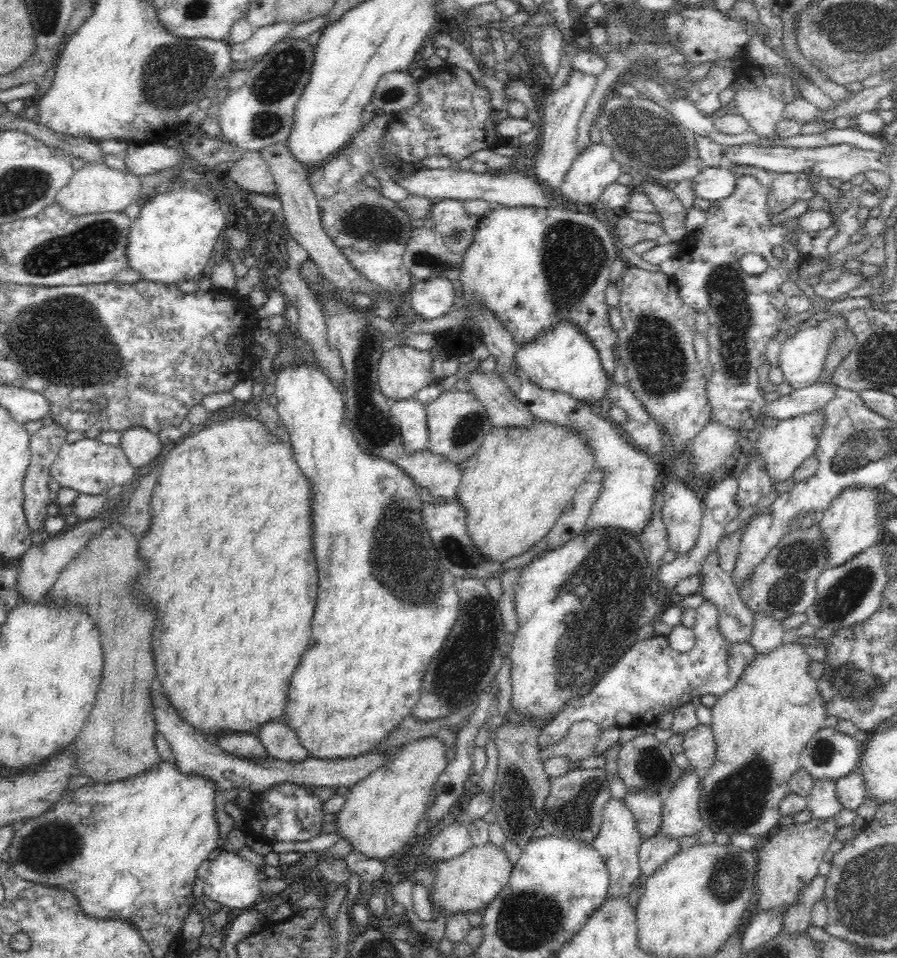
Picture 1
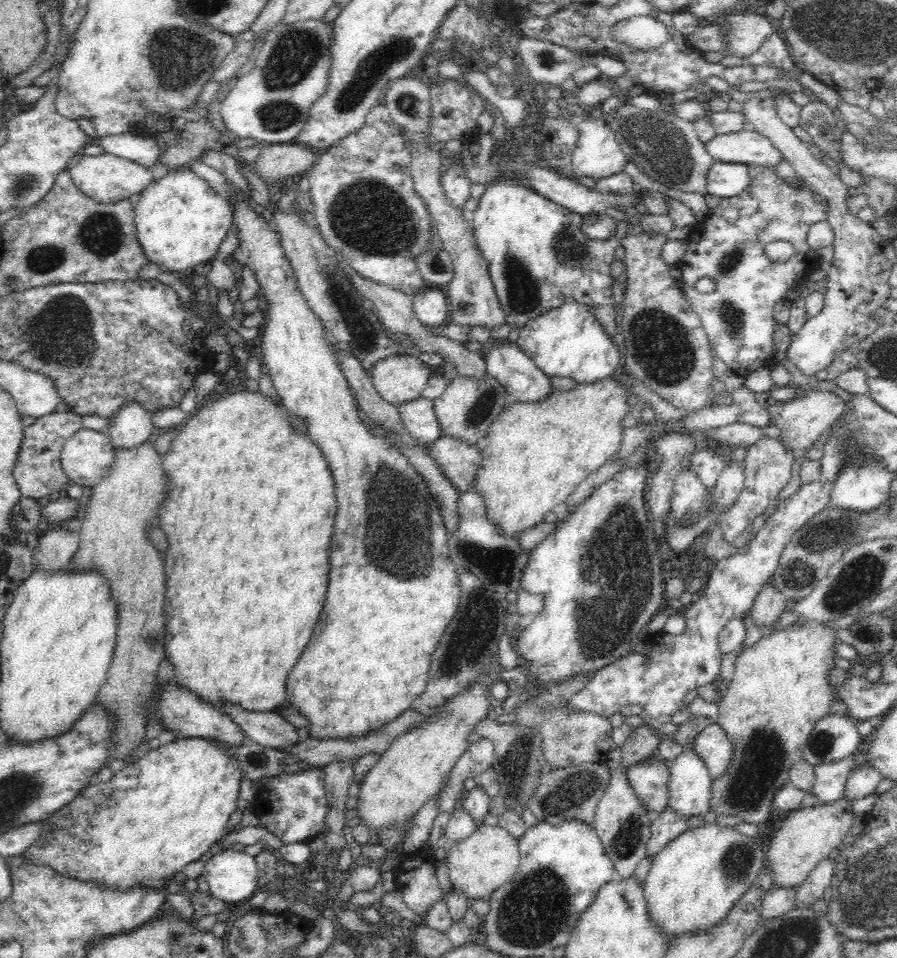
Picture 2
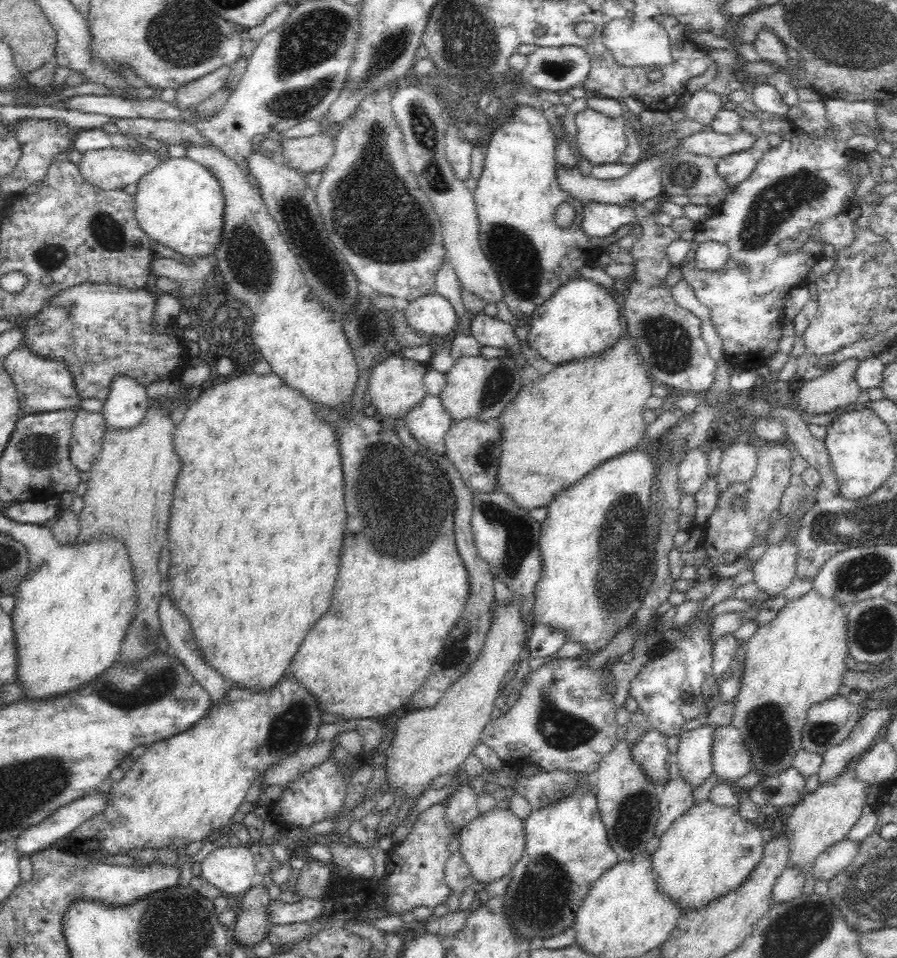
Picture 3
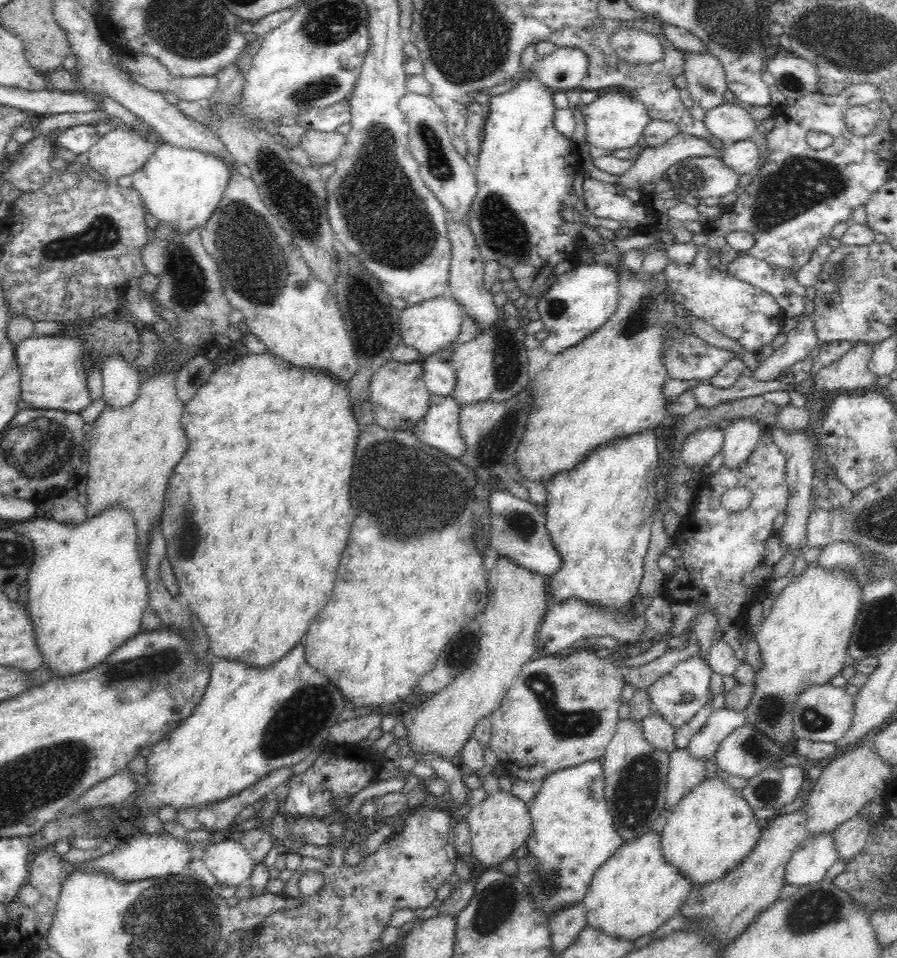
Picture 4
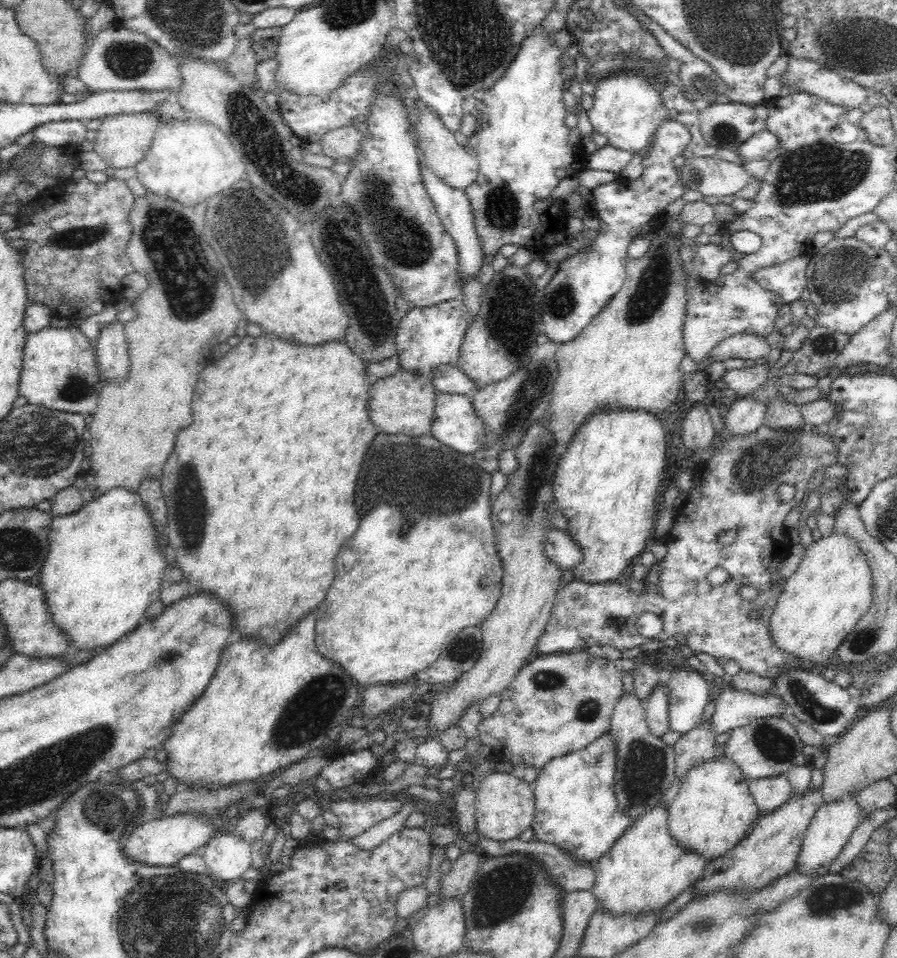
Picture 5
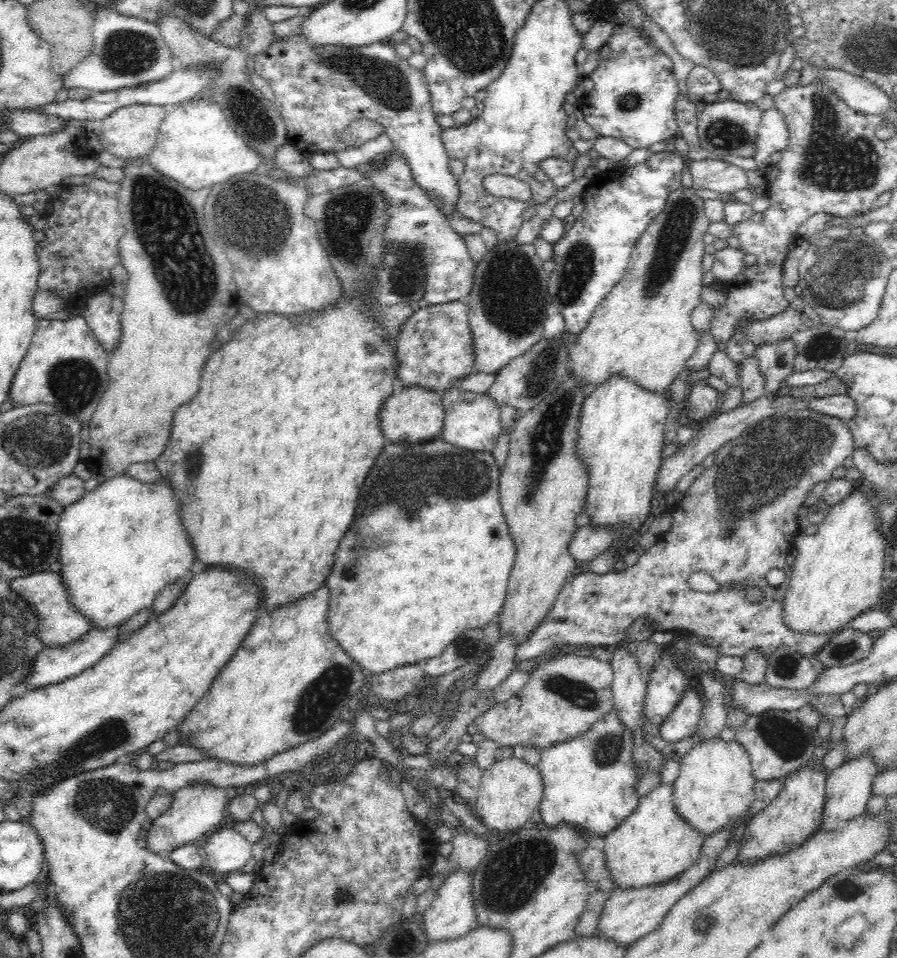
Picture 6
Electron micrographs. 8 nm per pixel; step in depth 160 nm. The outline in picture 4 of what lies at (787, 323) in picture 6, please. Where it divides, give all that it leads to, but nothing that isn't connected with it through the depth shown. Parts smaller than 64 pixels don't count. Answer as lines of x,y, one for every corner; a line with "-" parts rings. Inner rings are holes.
675,326
666,336
663,352
668,376
678,380
696,378
698,382
706,382
729,360
738,357
736,352
710,346
696,335
681,334

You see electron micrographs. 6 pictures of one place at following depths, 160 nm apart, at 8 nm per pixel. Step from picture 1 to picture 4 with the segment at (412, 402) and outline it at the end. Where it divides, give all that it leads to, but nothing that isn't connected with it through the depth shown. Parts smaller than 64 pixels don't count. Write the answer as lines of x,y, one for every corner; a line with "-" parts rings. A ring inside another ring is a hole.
431,396
431,408
413,428
413,435
458,459
466,450
464,437
460,434
459,420
463,406
450,396

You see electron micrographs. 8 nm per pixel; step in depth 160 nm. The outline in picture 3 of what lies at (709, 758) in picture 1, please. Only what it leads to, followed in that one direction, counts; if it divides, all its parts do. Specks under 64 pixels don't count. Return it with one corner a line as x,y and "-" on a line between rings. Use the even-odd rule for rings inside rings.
732,724
714,731
711,750
713,772
720,778
733,782
754,770
752,753
742,733

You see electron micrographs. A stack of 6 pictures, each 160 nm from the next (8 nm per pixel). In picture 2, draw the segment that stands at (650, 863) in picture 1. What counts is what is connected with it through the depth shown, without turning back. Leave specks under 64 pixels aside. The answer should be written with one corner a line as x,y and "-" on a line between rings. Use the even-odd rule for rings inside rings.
668,806
664,811
658,814
655,821
652,821
651,837
647,844
647,854
656,856
670,840
674,840
688,824
688,818
672,811

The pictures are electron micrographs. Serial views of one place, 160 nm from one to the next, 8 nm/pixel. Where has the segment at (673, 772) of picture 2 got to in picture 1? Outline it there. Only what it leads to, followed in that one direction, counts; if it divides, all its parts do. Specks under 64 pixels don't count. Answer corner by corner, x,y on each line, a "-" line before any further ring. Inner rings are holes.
681,769
678,782
663,802
661,832
668,838
682,838
700,832
704,819
700,811
701,778
696,770

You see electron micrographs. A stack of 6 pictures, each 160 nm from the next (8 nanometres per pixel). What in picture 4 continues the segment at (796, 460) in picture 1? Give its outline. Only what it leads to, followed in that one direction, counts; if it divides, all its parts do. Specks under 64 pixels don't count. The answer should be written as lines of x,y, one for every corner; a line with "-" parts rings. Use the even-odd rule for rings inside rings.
858,341
838,358
815,374
815,386
824,396
836,392
863,391
875,384
880,376
868,368
875,344

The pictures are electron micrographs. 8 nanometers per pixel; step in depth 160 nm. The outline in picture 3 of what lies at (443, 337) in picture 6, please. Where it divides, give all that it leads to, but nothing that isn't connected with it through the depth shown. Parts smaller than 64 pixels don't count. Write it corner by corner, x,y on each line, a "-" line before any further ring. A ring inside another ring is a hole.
426,294
405,303
402,312
407,326
429,340
446,337
456,329
458,317
454,306
440,294

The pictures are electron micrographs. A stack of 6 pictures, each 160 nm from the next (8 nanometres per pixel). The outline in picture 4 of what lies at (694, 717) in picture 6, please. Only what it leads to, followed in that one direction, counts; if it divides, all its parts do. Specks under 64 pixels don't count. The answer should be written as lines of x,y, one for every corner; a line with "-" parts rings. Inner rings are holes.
698,655
682,660
668,674
664,674
647,688
653,702
653,710
660,712
674,728
682,728
710,700
710,675
712,673
708,662

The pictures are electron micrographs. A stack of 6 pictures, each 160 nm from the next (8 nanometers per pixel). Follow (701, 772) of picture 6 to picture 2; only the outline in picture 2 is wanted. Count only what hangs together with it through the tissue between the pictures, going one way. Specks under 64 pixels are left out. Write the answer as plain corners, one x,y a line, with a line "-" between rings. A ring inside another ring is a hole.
714,820
694,828
683,827
674,840
653,856
650,872
642,882
648,914
671,938
716,926
728,914
732,904
740,900
740,896
756,882
765,864
764,849
756,839
738,832
735,826
722,826

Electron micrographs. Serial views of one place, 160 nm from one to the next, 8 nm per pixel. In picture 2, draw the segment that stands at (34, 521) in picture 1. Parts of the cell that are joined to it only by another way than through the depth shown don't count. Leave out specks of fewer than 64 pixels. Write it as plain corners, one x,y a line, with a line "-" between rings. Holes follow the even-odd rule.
61,408
50,414
34,418
32,423
24,426
20,450
18,450
14,468
12,468
12,475
20,489
21,496
40,500
52,492
66,490
74,484
65,474
60,457
64,443
76,430
82,428
82,418
83,416
80,414

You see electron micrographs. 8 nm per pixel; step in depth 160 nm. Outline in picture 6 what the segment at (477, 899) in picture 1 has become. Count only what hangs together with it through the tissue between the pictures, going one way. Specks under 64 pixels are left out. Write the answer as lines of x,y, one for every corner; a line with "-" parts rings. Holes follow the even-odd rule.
515,756
504,757
502,760
495,760
493,766
487,770
483,770
483,776
478,791
476,801
472,805
474,815
489,829
500,830
500,832
516,831
522,828
530,821
530,817
536,810
539,810
543,797
543,777
538,769
538,766
533,766

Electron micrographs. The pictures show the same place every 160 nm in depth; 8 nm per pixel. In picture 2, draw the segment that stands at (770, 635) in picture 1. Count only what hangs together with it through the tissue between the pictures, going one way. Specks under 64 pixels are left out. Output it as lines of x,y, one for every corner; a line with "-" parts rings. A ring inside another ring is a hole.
773,574
768,578
768,582
760,588
751,608
752,618
763,634
772,632
770,630
772,622
786,609
786,603
789,601
784,594
775,588
775,584
771,581
772,577

